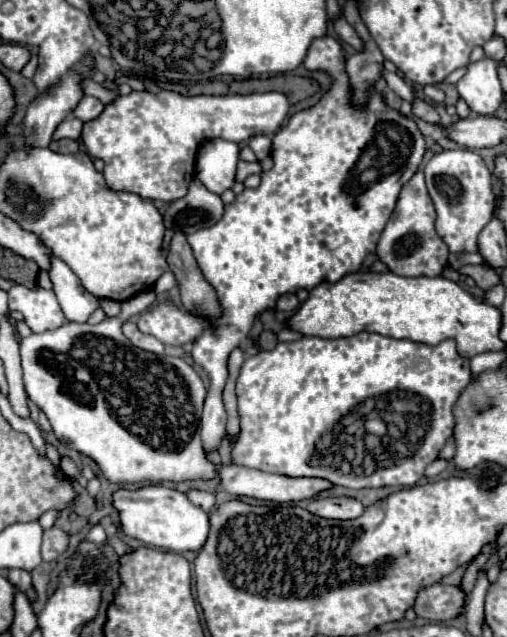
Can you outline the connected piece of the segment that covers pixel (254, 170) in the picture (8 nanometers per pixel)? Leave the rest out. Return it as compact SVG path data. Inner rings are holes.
M239 160L237 180L243 182L249 174L261 174L261 162L245 162L245 160Z

